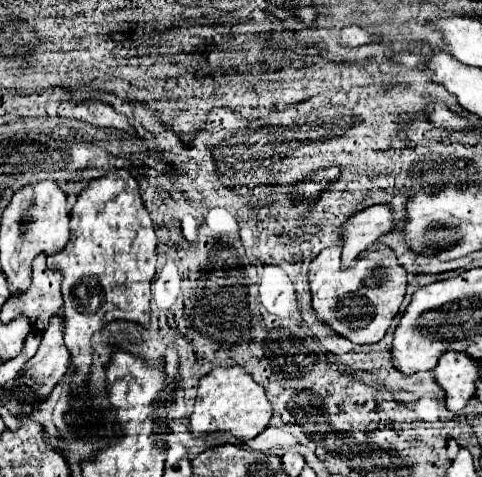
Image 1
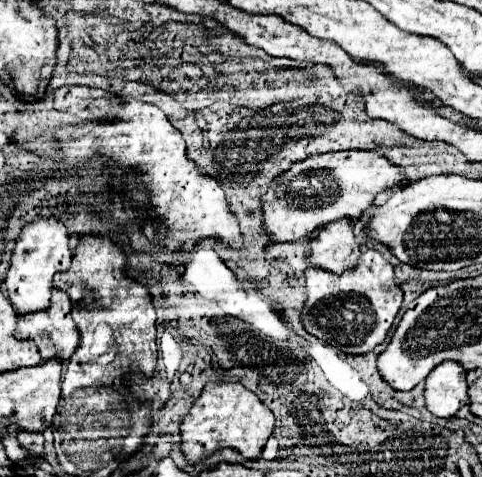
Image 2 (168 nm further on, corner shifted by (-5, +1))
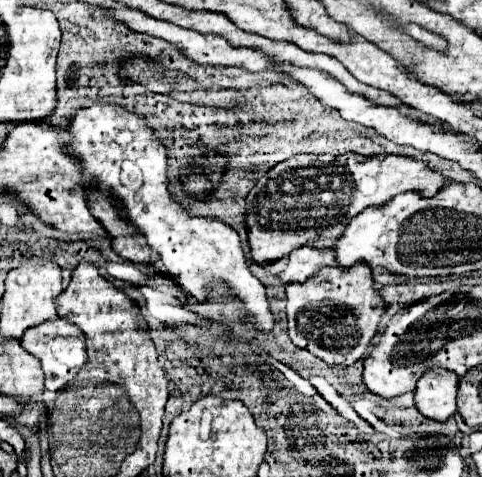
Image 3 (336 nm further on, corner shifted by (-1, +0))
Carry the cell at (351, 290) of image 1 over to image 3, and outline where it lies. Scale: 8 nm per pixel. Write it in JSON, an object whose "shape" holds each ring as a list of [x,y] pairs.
{"shape":[[[357,264],[349,270],[325,266],[301,284],[287,284],[285,292],[289,338],[297,348],[309,350],[327,364],[341,366],[353,366],[365,356],[385,312],[383,298],[373,288],[371,268],[367,264]]]}

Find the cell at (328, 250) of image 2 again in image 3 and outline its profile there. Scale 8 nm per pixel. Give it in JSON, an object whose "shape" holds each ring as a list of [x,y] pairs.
{"shape":[[[311,246],[297,248],[287,256],[287,268],[279,274],[279,280],[283,284],[291,282],[305,282],[309,276],[313,276],[323,266],[335,266],[335,252],[331,248],[317,250]]]}

